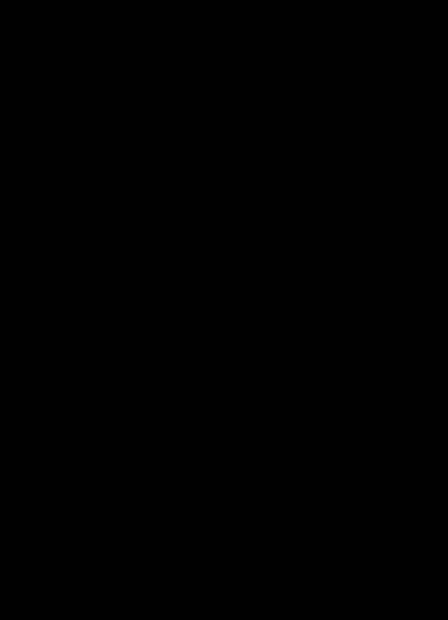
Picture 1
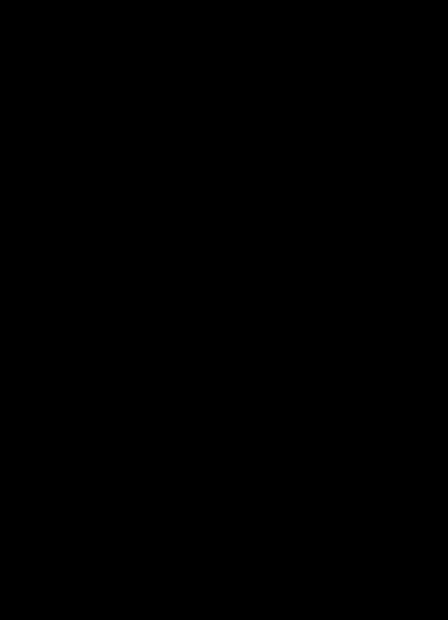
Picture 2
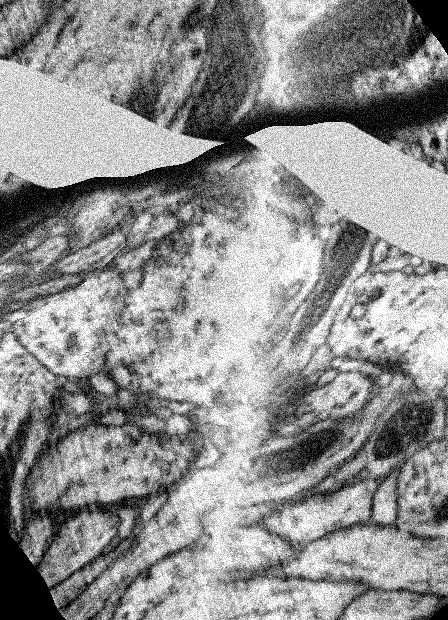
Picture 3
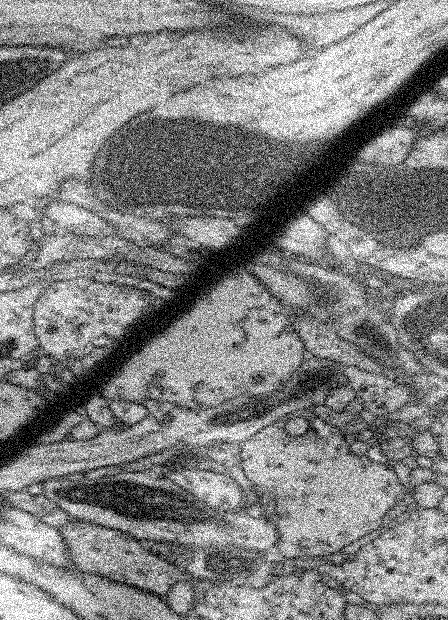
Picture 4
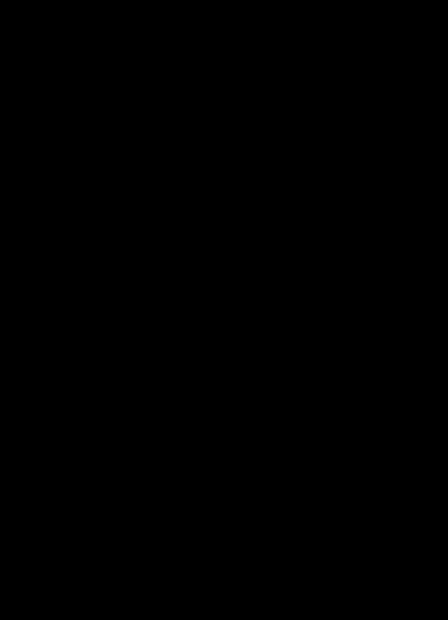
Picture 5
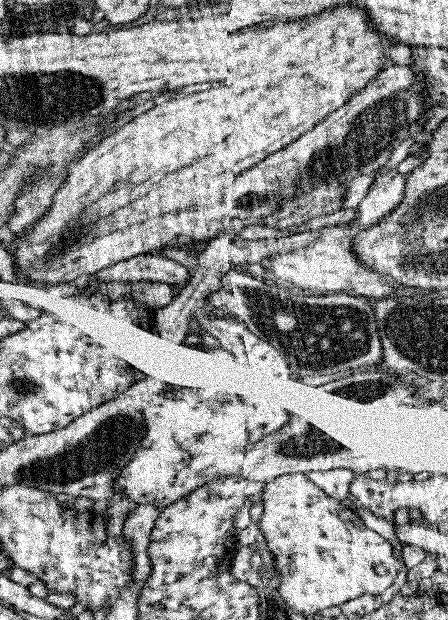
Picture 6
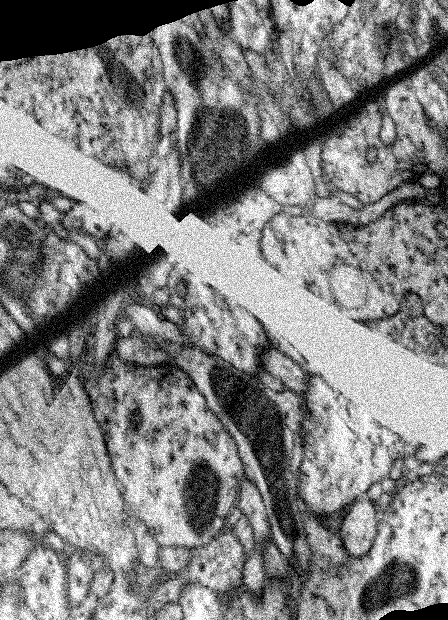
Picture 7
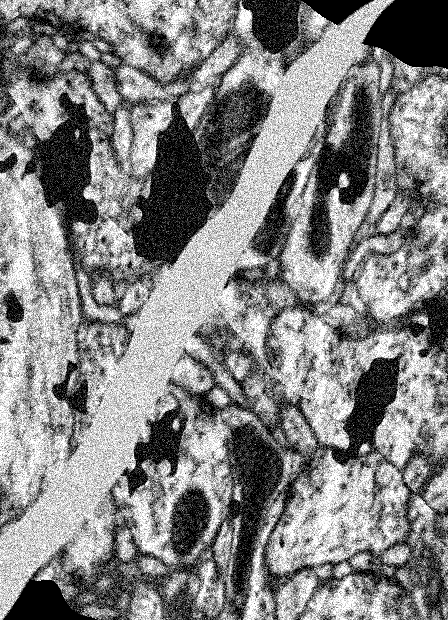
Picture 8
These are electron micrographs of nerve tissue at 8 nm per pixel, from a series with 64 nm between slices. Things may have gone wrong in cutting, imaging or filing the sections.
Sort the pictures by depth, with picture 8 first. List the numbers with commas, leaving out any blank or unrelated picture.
8, 7, 6, 3, 4

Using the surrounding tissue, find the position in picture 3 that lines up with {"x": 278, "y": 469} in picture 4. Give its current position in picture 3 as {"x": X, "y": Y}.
{"x": 372, "y": 333}

